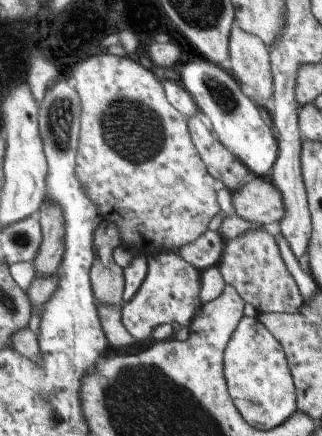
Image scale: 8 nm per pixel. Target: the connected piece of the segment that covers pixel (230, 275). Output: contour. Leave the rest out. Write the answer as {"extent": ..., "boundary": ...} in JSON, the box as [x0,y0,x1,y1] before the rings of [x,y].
{"extent":[216,225,303,314],"boundary":[[[255,225],[253,230],[247,230],[237,238],[224,239],[223,252],[216,268],[224,284],[233,286],[239,298],[254,306],[257,313],[293,314],[300,310],[303,298],[299,296],[297,284],[283,264],[274,237]]]}

